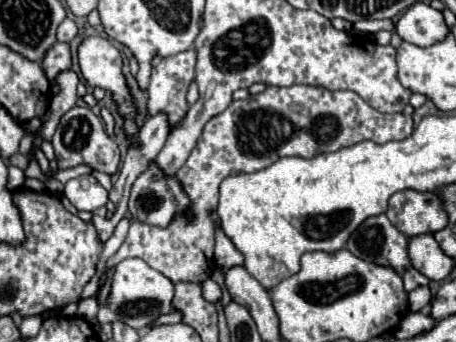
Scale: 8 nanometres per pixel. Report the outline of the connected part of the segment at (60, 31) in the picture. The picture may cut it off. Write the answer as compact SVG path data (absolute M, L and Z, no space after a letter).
M65 18L57 28L57 40L59 42L71 42L77 36L77 24L69 18Z

